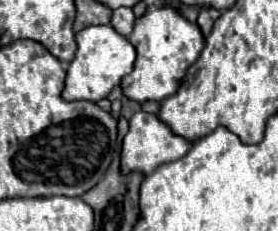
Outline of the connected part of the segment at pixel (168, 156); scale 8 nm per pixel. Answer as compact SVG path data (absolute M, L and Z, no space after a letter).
M140 111L140 113L136 113L130 119L130 131L124 137L124 145L122 145L122 171L124 173L142 171L144 175L150 175L162 163L170 163L170 161L182 159L188 153L190 147L192 147L192 141L172 133L170 127L166 123L162 123L156 113Z

